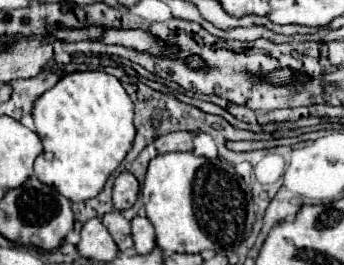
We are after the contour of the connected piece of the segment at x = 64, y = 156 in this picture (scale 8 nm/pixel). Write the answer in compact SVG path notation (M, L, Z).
M88 70L88 72L72 72L60 78L50 90L46 90L32 108L32 116L36 122L36 134L42 138L42 154L34 162L34 172L38 180L50 184L62 192L72 202L82 202L94 198L106 184L108 176L118 168L118 164L128 154L134 140L134 104L118 78L106 72Z

